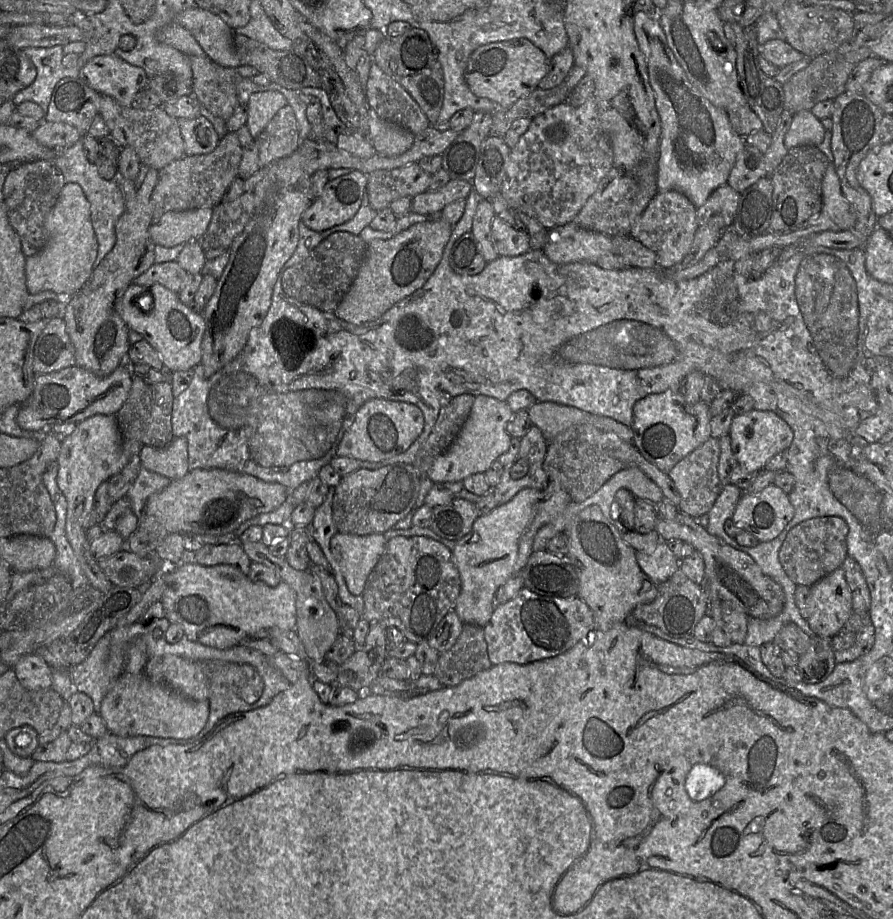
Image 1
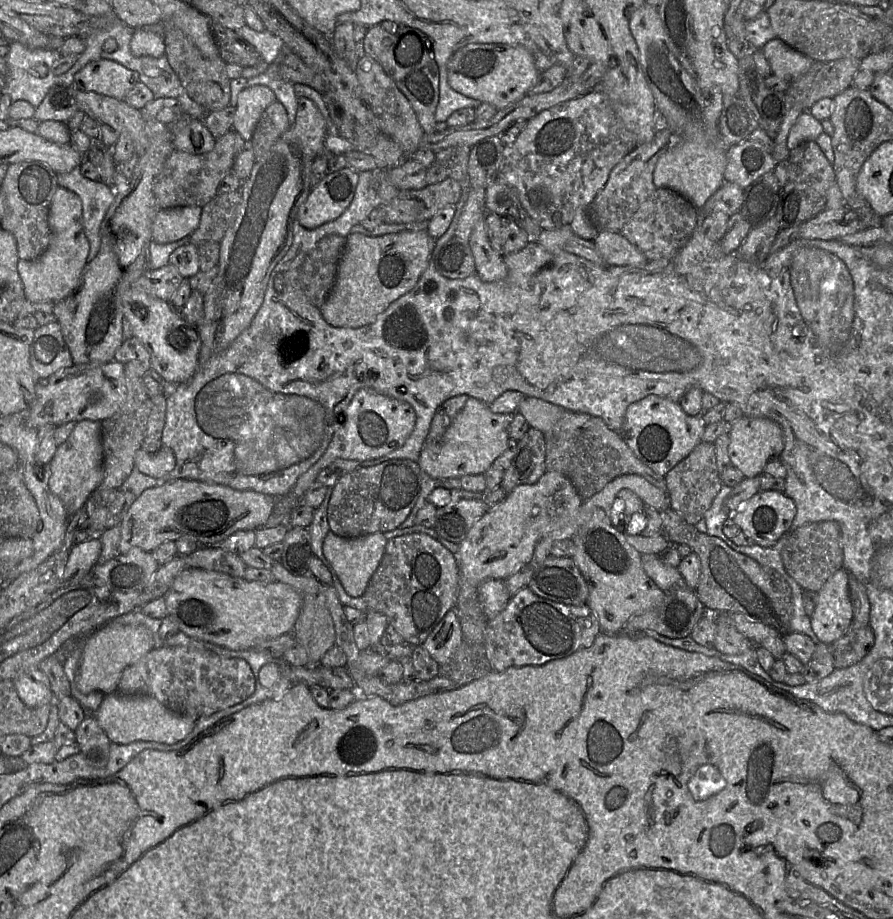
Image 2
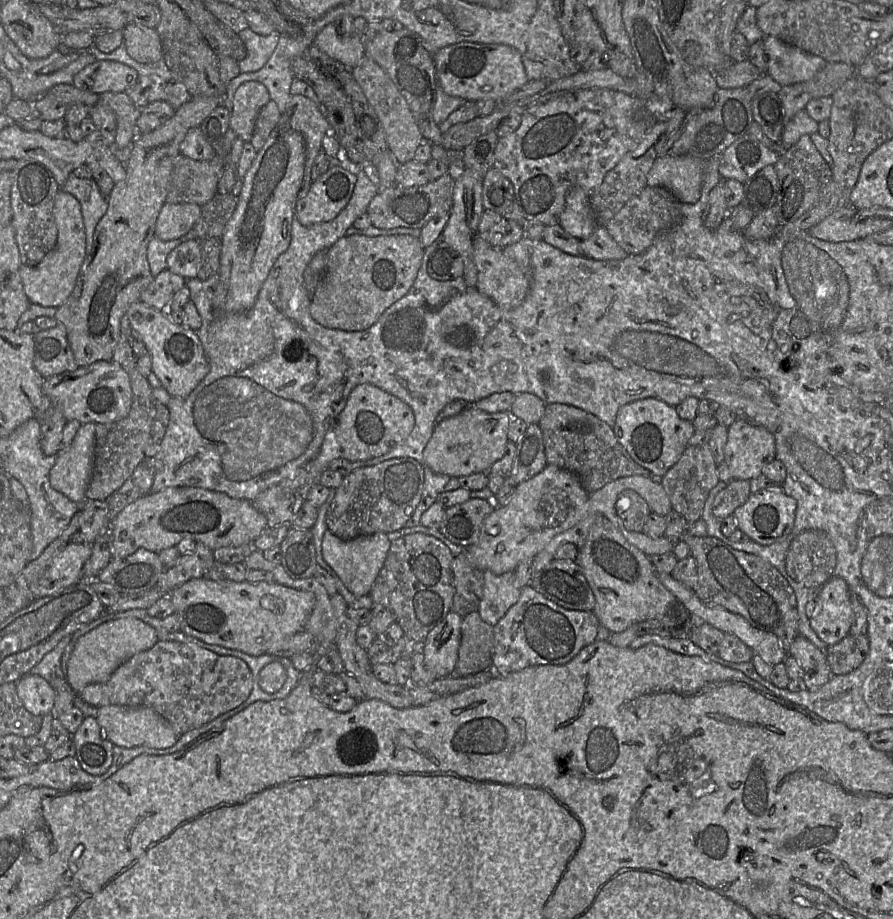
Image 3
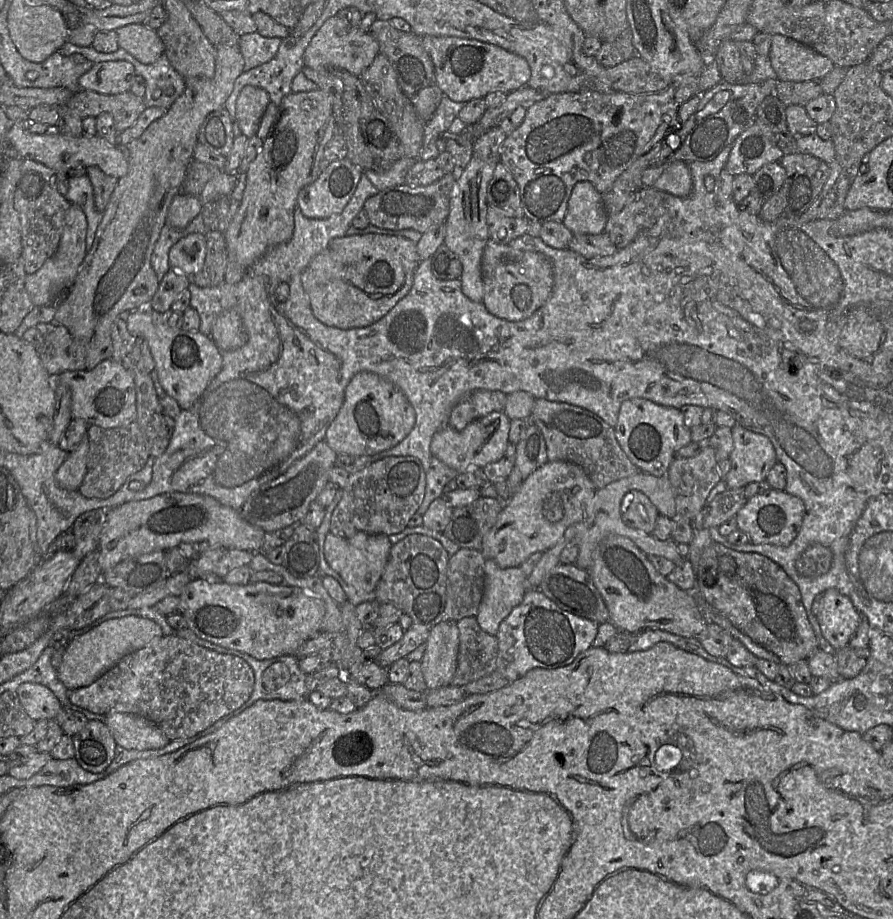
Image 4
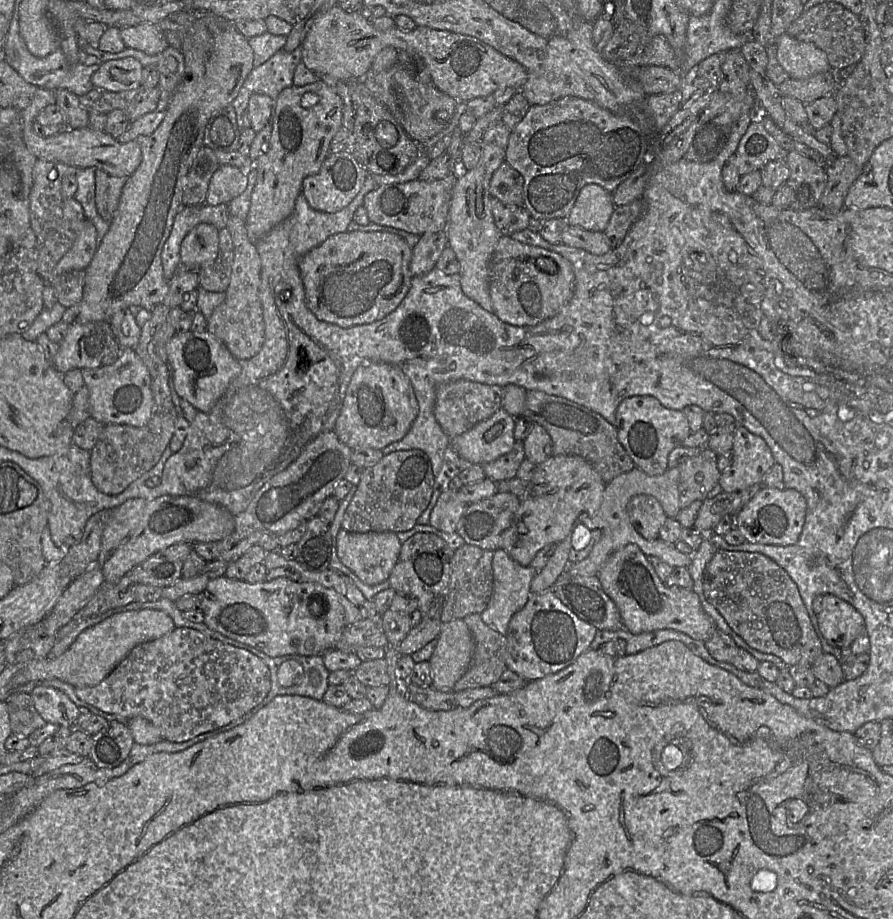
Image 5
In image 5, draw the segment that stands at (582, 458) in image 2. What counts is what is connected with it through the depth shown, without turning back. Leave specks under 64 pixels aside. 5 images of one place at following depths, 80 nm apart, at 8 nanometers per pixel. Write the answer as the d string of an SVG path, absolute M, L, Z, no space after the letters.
M527 390L521 417L540 424L553 441L553 454L579 455L592 464L608 484L616 476L631 471L636 465L617 438L617 428L602 415L561 396L540 390Z

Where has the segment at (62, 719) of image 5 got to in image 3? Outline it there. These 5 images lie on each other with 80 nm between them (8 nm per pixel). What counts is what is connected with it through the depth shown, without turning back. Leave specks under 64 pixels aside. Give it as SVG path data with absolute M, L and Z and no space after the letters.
M28 673L15 684L17 694L27 711L38 716L54 712L55 692L43 677Z

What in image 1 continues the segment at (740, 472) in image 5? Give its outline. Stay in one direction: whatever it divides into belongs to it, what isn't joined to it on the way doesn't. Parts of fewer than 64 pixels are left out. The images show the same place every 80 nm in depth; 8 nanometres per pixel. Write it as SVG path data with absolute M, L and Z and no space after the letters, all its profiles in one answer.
M751 410L733 418L729 436L731 449L738 464L750 473L757 473L764 469L774 455L789 448L794 433L789 424L776 413L768 410Z

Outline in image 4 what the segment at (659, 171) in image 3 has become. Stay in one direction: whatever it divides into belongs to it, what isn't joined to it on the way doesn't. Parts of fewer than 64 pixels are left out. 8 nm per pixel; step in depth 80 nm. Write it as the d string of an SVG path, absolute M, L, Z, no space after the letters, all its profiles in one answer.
M682 161L669 164L653 184L653 188L677 197L689 196L692 187L689 165Z

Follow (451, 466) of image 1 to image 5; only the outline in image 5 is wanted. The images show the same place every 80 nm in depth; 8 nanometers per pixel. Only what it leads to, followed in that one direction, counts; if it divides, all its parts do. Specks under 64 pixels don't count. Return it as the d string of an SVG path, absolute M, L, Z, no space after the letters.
M503 408L470 430L452 437L450 447L471 464L484 465L511 451L516 418Z

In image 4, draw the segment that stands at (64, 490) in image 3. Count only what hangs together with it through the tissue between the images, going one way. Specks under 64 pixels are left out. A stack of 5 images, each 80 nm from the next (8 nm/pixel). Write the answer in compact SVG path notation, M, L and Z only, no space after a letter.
M85 436L78 447L69 453L55 473L57 484L66 490L79 490L87 473L89 439Z

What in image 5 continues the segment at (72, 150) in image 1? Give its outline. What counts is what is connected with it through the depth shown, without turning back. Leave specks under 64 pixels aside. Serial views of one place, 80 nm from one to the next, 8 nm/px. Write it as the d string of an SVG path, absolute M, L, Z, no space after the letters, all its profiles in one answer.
M79 169L75 174L78 188L74 195L83 210L86 219L90 220L96 228L96 247L98 248L108 232L110 223L105 221L97 212L95 204L95 169Z

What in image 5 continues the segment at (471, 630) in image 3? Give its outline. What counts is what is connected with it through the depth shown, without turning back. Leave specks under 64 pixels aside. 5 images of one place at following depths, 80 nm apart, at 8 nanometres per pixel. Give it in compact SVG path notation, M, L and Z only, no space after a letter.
M469 614L462 620L472 634L474 652L468 670L452 688L454 692L490 686L507 669L506 637L489 628L480 614Z

